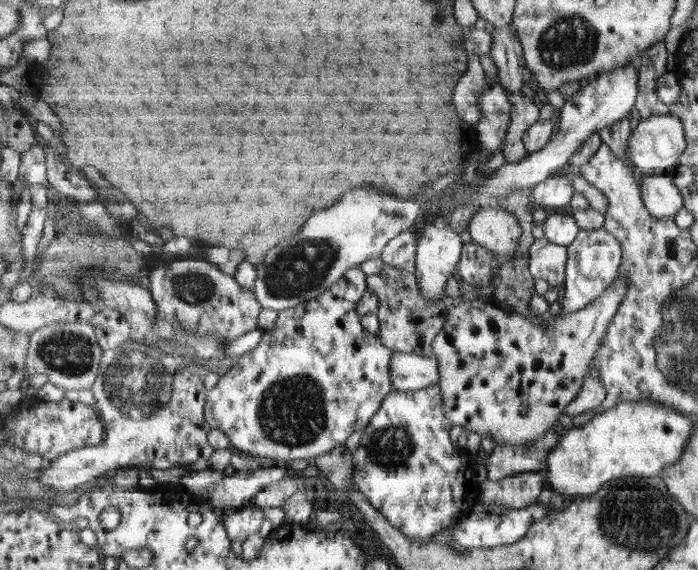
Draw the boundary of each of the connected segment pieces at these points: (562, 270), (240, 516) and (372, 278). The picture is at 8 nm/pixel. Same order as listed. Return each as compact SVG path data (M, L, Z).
M547 236L535 240L529 247L530 272L535 279L546 280L551 287L566 281L566 265L569 260L568 246L555 245Z
M244 506L240 511L225 516L224 522L231 540L239 540L244 543L249 535L255 534L261 530L266 516L274 515L263 508L253 509Z
M383 265L381 274L369 275L368 290L377 293L380 300L377 315L383 345L399 353L415 353L419 356L434 356L433 342L442 332L446 317L439 311L441 305L425 298L418 287L416 274L399 270L395 266Z

